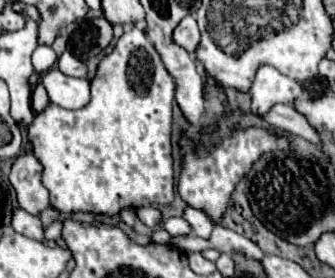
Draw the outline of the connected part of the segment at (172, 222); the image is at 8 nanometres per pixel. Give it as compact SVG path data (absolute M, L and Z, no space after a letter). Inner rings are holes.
M170 217L162 225L170 235L186 235L190 233L190 225L182 217Z

